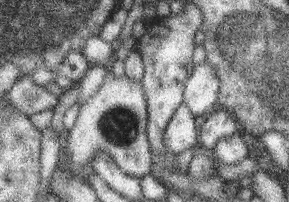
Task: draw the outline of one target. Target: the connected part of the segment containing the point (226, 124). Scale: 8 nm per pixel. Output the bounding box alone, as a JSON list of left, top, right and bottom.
[198,107,236,151]

